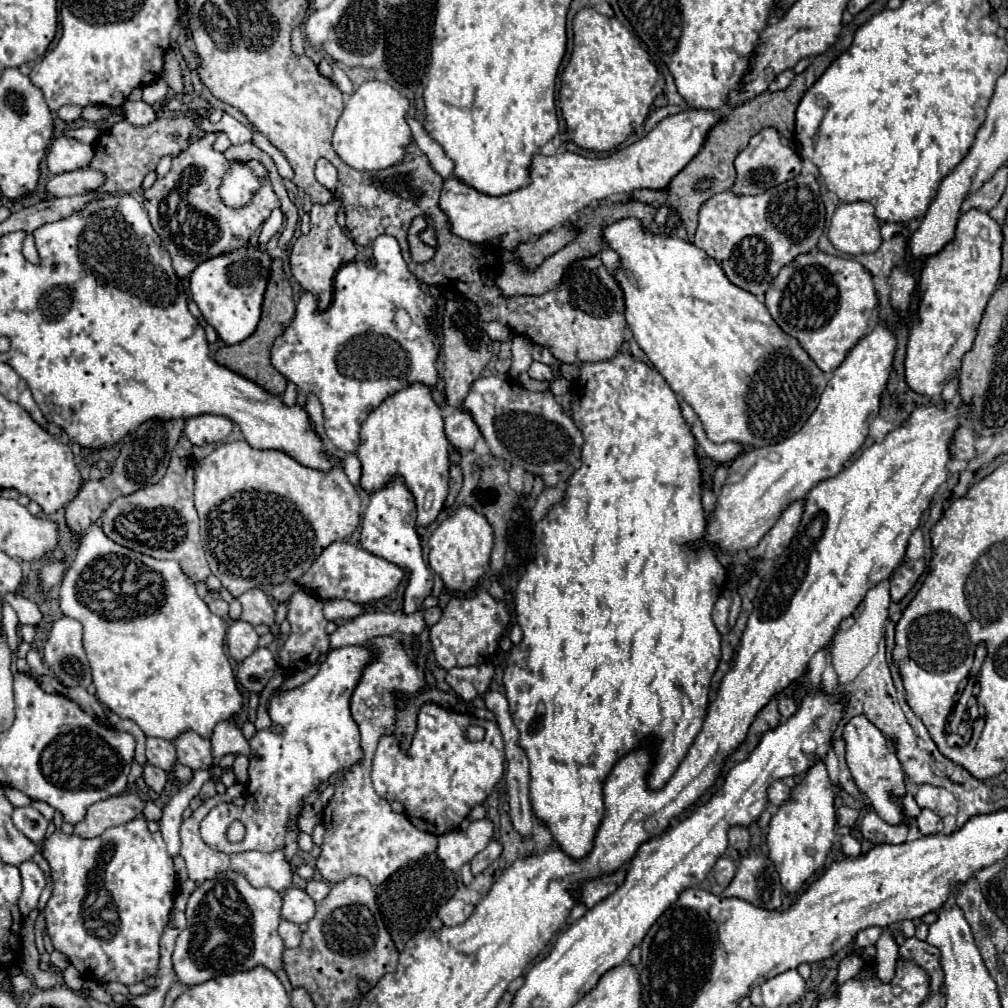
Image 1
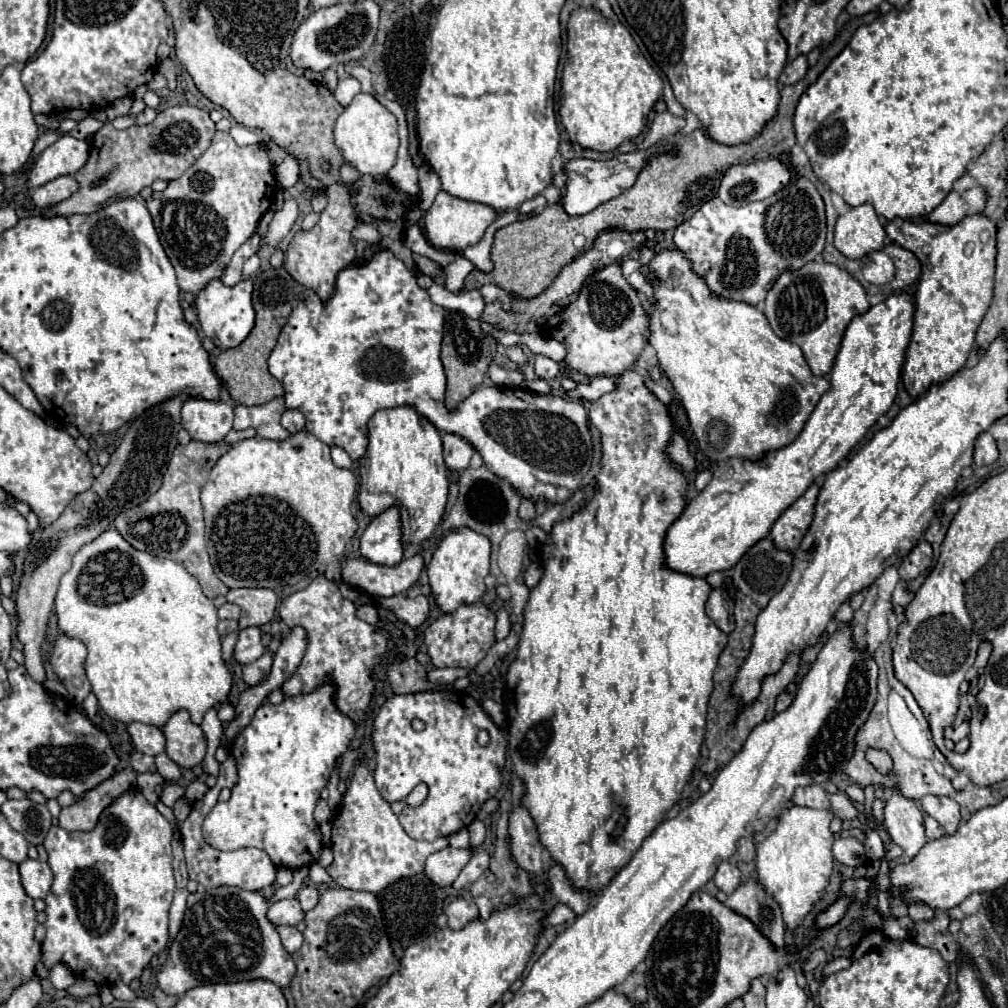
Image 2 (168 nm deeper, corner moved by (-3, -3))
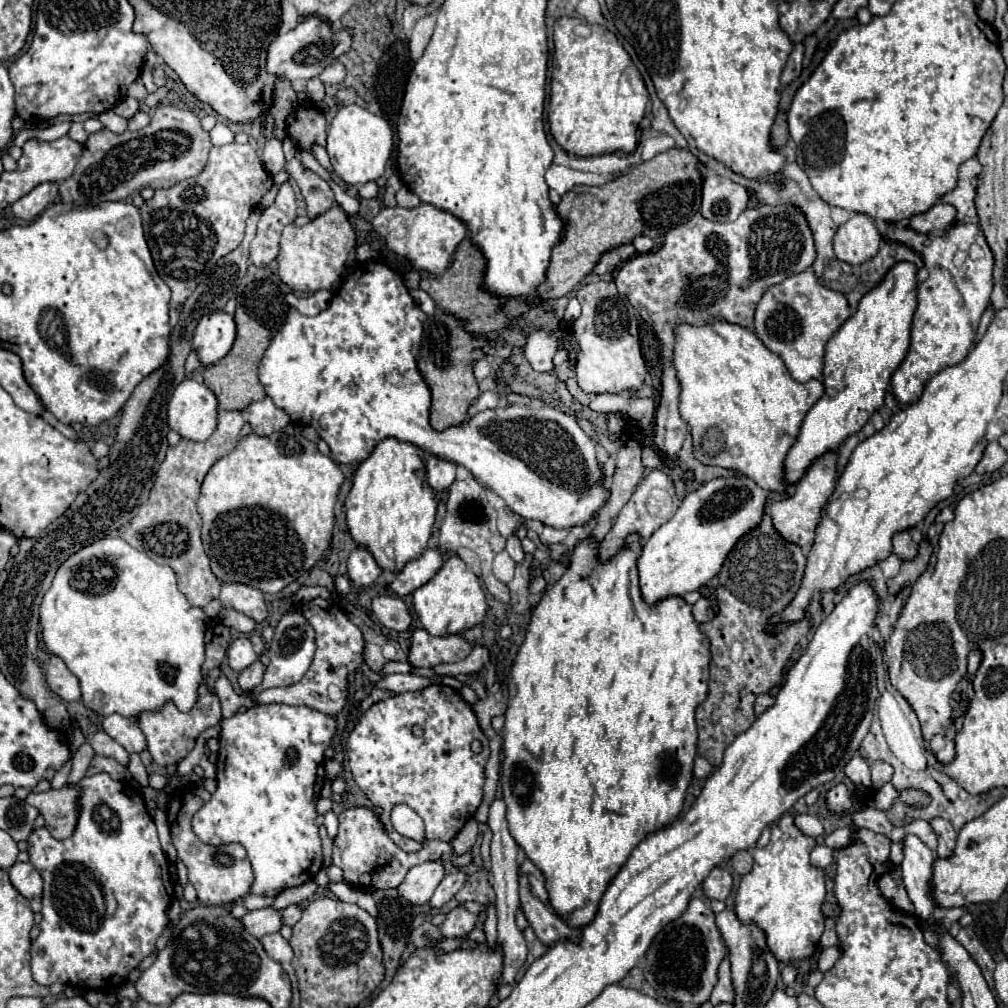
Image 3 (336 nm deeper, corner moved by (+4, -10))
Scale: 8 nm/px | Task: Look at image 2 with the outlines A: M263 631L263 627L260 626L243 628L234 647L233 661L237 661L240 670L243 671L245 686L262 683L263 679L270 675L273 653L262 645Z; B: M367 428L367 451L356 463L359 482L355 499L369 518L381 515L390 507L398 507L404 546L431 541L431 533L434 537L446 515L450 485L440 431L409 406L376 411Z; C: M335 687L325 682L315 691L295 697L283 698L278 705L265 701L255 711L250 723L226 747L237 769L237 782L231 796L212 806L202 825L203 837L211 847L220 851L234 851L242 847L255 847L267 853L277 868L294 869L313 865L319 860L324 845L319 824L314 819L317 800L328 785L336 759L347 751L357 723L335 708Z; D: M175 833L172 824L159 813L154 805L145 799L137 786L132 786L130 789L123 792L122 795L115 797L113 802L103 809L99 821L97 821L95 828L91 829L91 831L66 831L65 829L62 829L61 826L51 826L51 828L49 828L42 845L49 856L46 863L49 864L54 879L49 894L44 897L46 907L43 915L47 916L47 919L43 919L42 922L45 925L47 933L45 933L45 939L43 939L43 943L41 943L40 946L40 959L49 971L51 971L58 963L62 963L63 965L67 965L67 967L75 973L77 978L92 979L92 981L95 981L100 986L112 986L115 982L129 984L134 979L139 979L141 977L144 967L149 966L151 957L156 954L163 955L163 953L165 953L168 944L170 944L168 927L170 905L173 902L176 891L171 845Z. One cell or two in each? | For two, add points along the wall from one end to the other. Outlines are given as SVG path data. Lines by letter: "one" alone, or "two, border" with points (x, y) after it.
A: two, border (267, 651), (263, 652), (255, 660), (240, 667)
B: one
C: one
D: one

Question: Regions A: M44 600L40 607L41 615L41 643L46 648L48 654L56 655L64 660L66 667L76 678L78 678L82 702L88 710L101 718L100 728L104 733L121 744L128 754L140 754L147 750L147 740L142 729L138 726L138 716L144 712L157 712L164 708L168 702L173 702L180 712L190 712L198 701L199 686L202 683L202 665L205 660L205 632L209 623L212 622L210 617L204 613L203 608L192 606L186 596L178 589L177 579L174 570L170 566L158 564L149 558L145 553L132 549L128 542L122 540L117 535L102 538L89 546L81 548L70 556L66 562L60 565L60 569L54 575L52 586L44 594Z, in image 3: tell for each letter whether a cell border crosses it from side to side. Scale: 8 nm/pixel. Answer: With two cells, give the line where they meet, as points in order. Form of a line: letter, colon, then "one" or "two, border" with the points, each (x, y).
A: two, border (101, 718), (110, 713), (119, 713), (136, 721)

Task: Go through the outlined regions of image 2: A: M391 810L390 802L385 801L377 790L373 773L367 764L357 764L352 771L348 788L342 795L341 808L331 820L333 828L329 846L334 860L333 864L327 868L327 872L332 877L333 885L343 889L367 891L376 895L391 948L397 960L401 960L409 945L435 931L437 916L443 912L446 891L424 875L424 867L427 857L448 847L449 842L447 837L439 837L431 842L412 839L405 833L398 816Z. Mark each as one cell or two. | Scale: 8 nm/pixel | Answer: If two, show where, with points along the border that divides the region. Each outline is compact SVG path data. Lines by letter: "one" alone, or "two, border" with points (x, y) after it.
A: two, border (423, 872), (417, 872), (411, 876), (400, 878), (389, 884), (376, 896)

